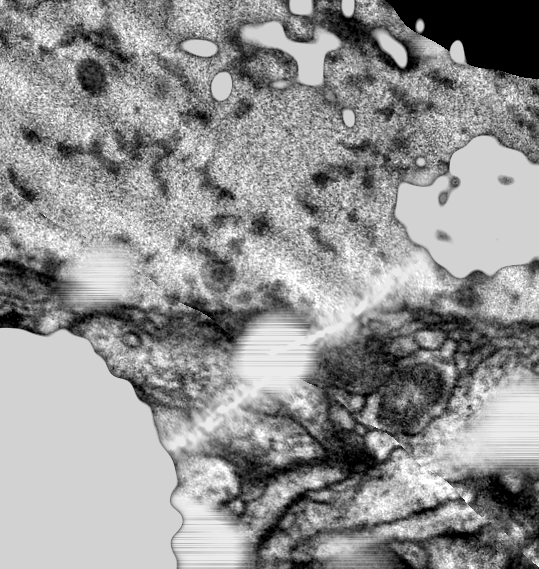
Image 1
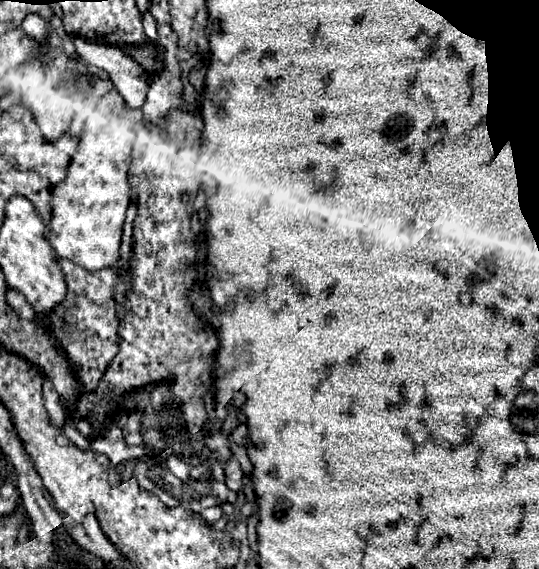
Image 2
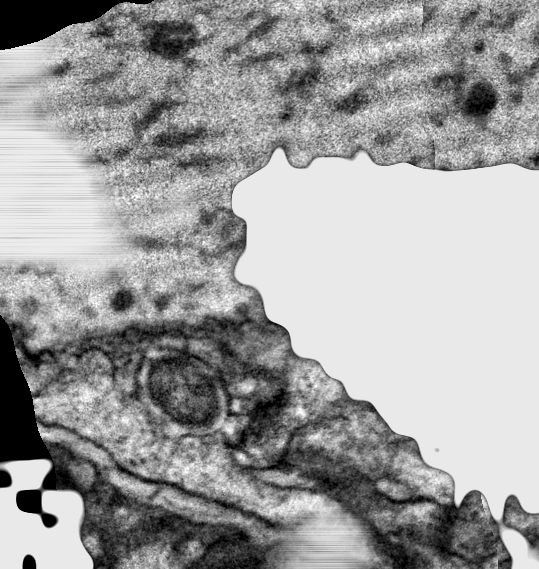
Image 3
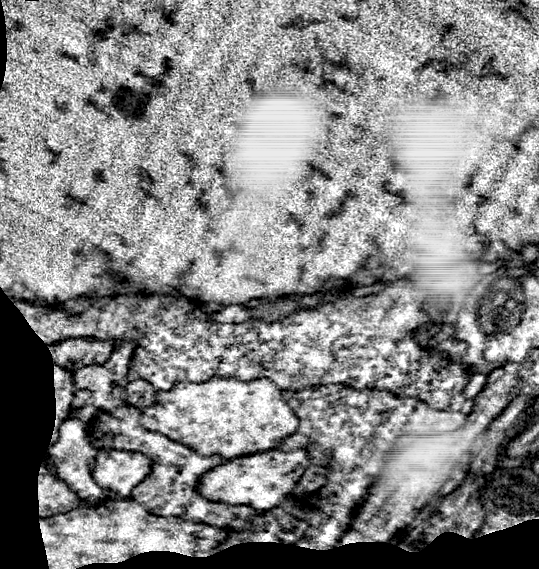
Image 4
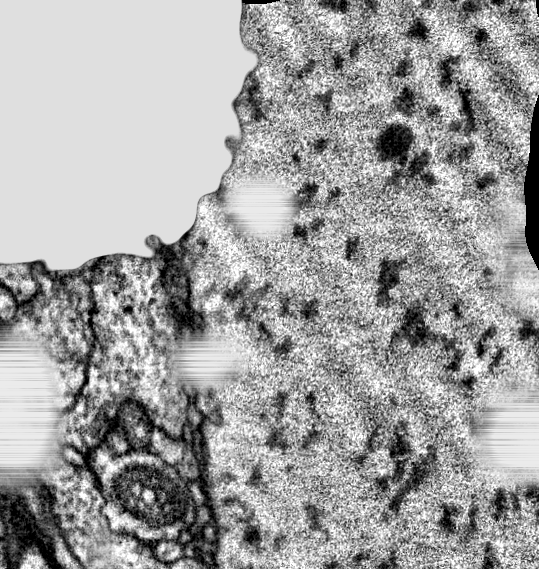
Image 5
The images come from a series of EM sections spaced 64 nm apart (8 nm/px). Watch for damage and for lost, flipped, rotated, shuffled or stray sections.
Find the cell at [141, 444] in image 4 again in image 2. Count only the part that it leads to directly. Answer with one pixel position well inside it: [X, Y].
[18, 162]

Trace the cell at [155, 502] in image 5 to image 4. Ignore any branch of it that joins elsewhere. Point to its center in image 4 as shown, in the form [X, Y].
[508, 311]

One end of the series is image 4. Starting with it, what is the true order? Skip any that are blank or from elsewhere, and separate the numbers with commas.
4, 5, 3, 2, 1

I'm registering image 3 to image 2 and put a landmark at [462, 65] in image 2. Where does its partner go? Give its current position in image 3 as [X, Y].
[531, 20]

